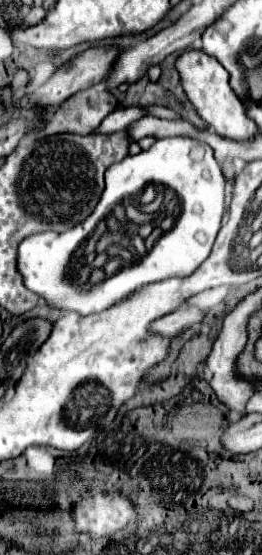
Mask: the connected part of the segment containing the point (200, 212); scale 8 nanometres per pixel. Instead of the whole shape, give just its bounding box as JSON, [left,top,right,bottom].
[19,136,225,316]

